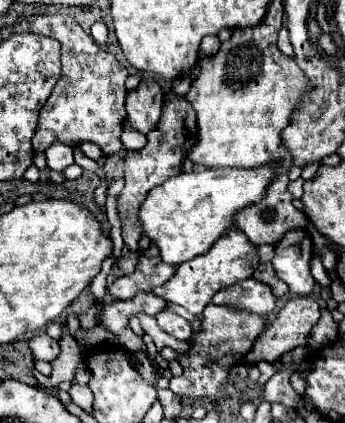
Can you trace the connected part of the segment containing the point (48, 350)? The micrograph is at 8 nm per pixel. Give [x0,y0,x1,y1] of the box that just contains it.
[29,334,61,362]

